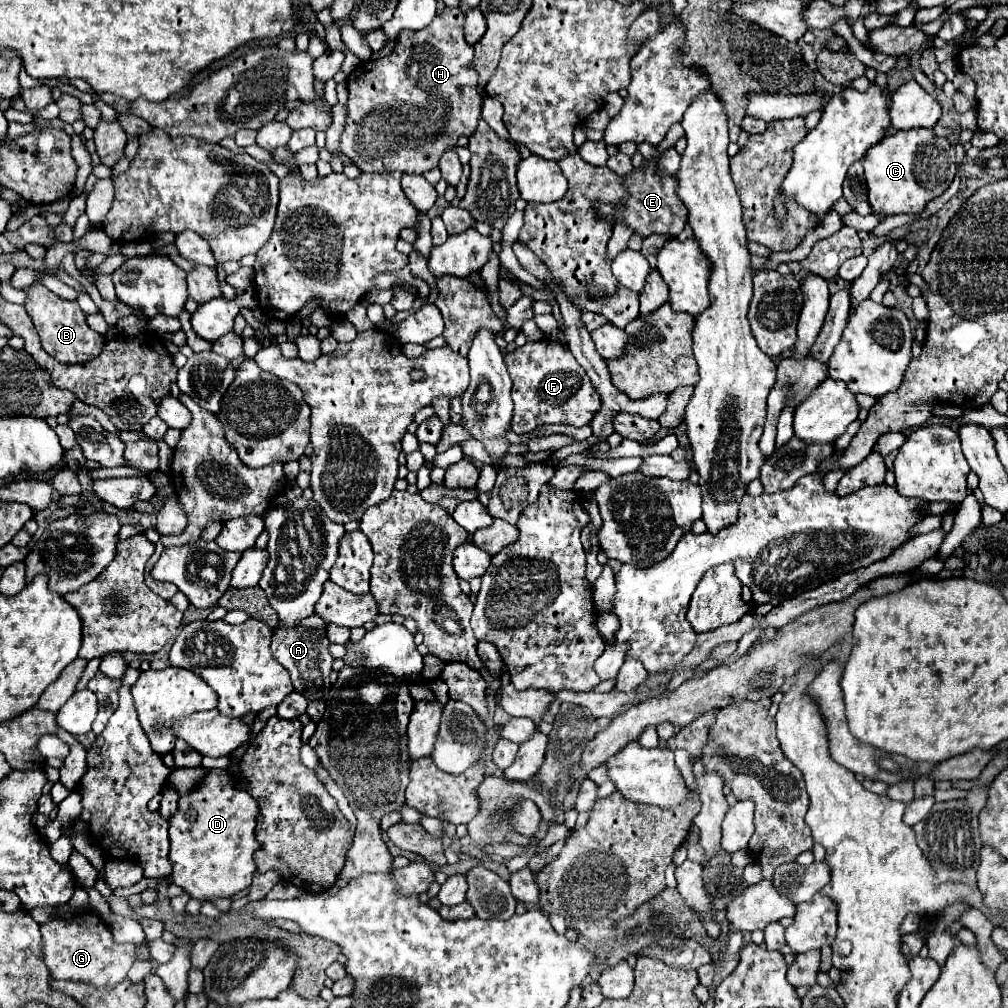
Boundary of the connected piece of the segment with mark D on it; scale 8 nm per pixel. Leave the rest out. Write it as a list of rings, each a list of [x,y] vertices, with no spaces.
[[[211,769],[193,791],[179,797],[179,807],[169,819],[169,861],[173,865],[169,879],[199,901],[231,897],[247,889],[255,873],[253,853],[259,849],[253,835],[257,815],[255,799],[237,789],[227,771]]]

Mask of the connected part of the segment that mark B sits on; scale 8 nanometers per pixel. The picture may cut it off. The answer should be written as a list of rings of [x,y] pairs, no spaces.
[[[33,283],[31,287],[25,289],[25,293],[27,293],[25,309],[31,315],[35,329],[41,337],[41,345],[49,355],[57,357],[61,363],[83,363],[101,353],[105,345],[105,337],[87,325],[85,321],[87,315],[81,311],[77,301],[61,299],[59,295],[49,291],[43,283]]]

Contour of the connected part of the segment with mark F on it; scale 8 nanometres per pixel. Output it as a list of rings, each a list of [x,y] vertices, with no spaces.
[[[543,337],[541,341],[525,343],[515,351],[505,355],[505,363],[509,375],[513,379],[513,419],[511,429],[519,435],[531,433],[539,425],[575,425],[583,427],[589,425],[593,415],[599,407],[599,395],[593,387],[591,379],[587,377],[585,369],[573,359],[573,353],[567,345]]]

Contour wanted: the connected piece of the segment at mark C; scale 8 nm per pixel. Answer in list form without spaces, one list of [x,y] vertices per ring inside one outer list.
[[[909,129],[885,135],[871,151],[867,151],[865,161],[865,181],[867,197],[873,213],[877,215],[919,215],[925,205],[939,197],[955,177],[955,149],[953,145],[937,137],[931,129]]]

